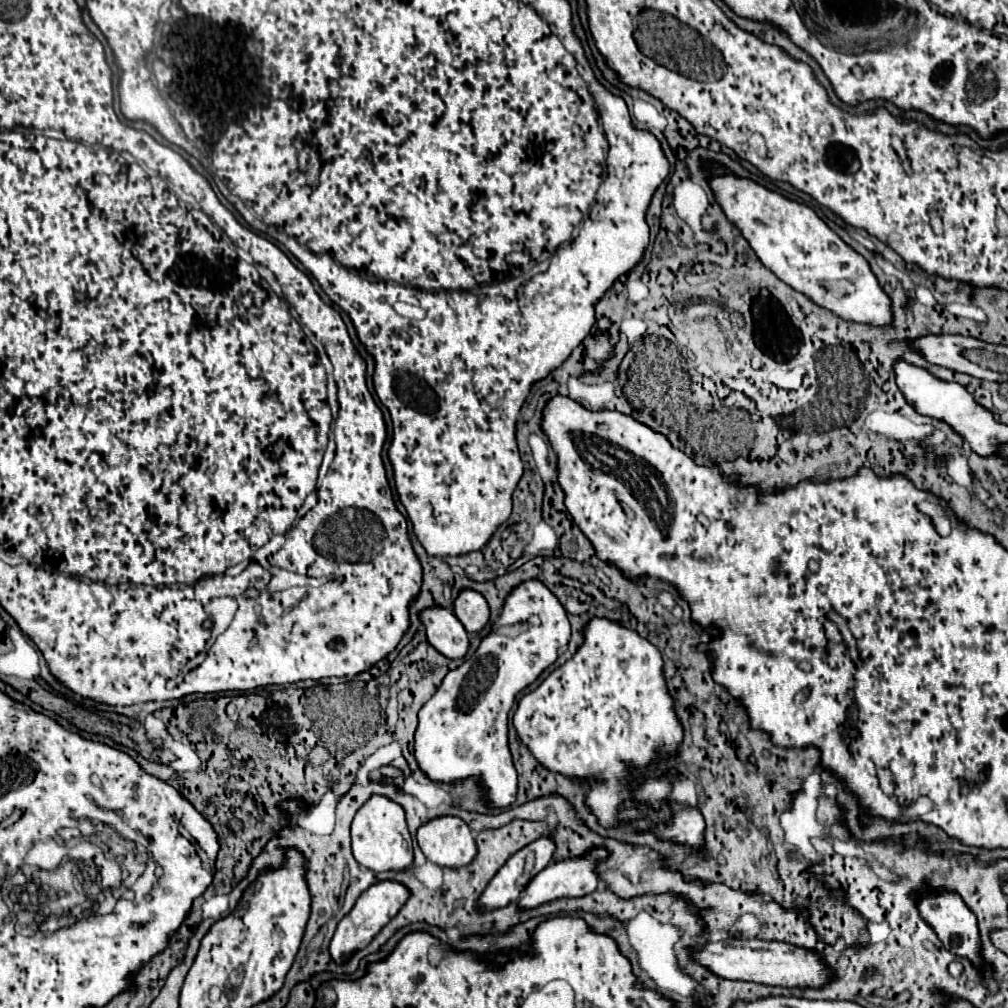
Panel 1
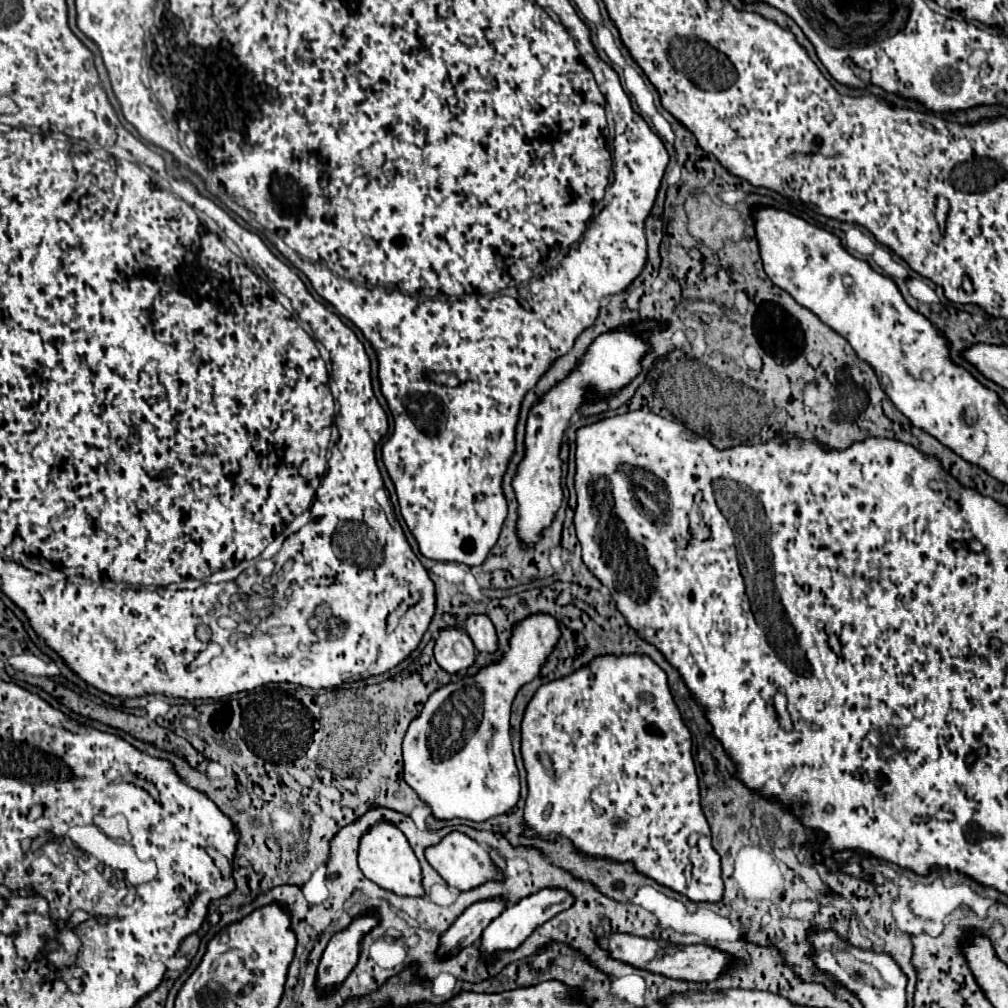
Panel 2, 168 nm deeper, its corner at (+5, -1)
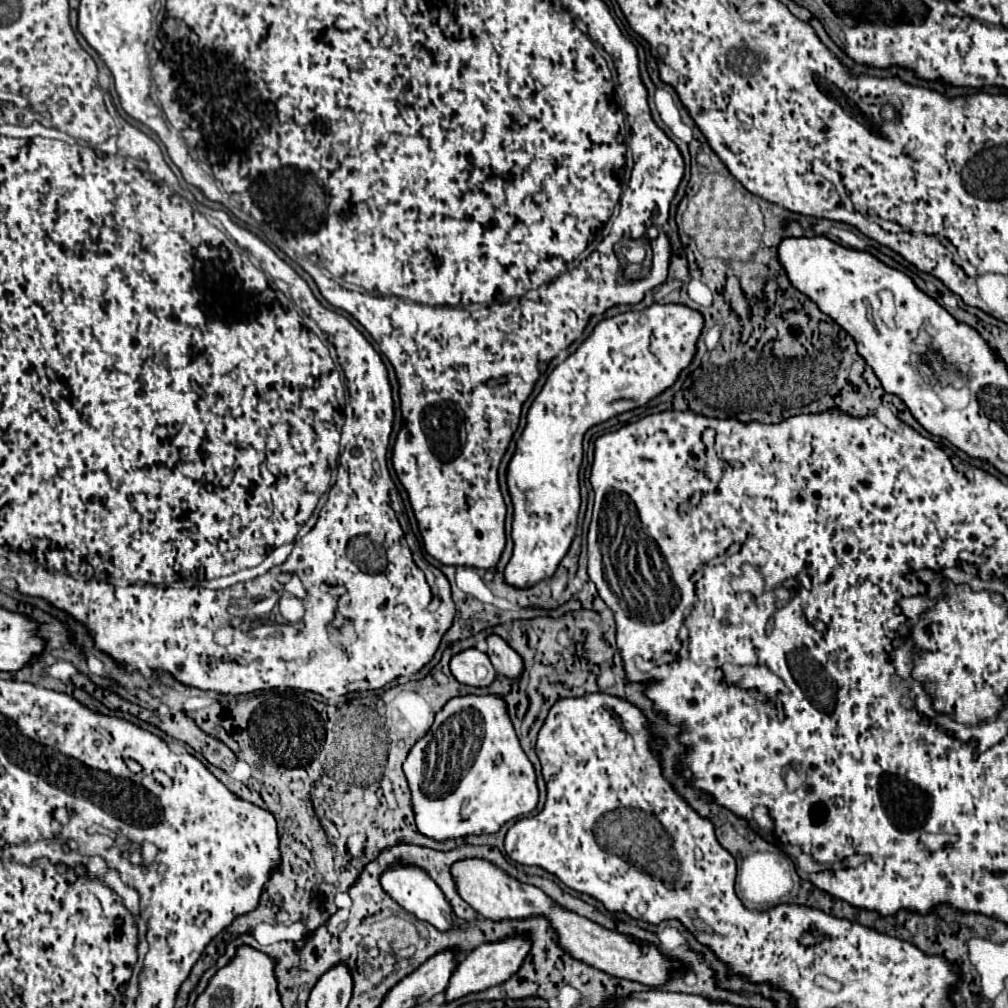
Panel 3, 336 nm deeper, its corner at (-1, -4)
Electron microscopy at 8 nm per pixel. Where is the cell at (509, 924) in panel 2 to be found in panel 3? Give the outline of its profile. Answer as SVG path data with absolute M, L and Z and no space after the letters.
M528 936L526 938L506 938L506 942L490 942L486 946L480 946L478 950L474 950L474 954L468 954L464 960L458 962L444 990L444 1002L454 1002L466 994L482 992L482 990L496 986L498 982L506 982L506 978L510 978L510 974L518 970L518 966L522 964L522 958L526 958L526 950L530 950Z

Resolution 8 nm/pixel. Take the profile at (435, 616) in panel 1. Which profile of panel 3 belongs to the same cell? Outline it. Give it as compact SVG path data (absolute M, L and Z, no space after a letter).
M476 648L456 654L450 662L450 668L452 668L454 678L468 686L486 688L496 680L496 670L494 670L490 658Z

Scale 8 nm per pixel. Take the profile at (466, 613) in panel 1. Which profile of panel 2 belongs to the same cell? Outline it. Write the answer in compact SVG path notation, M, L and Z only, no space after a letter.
M470 615L466 619L464 631L468 633L468 637L472 639L474 647L482 653L490 653L496 649L496 631L492 627L492 621L488 619L488 615Z

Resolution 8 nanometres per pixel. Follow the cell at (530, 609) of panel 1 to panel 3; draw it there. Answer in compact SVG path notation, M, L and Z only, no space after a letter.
M458 696L452 698L438 714L432 728L410 750L404 762L404 774L412 792L412 810L420 834L444 842L466 836L494 834L506 822L530 814L538 806L536 772L520 748L514 726L508 718L506 704L498 696Z

